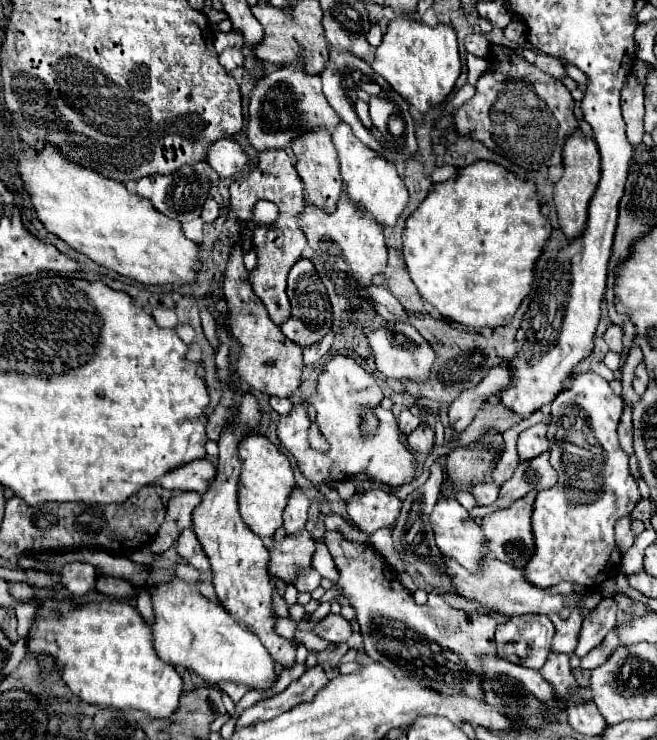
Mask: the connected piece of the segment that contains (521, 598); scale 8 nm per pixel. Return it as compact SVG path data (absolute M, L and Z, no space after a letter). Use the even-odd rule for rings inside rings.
M444 556L444 558L446 558L444 574L448 574L452 578L456 594L466 600L480 602L488 610L494 610L498 614L512 618L512 616L520 616L520 614L528 614L528 612L540 612L540 614L548 614L550 610L560 612L564 608L564 596L560 596L560 594L552 596L548 590L538 590L536 586L530 586L526 580L522 580L522 568L514 568L511 564L486 556L486 558L482 558L480 568L476 572L470 572L470 570L462 568L456 560L452 560L448 556Z

